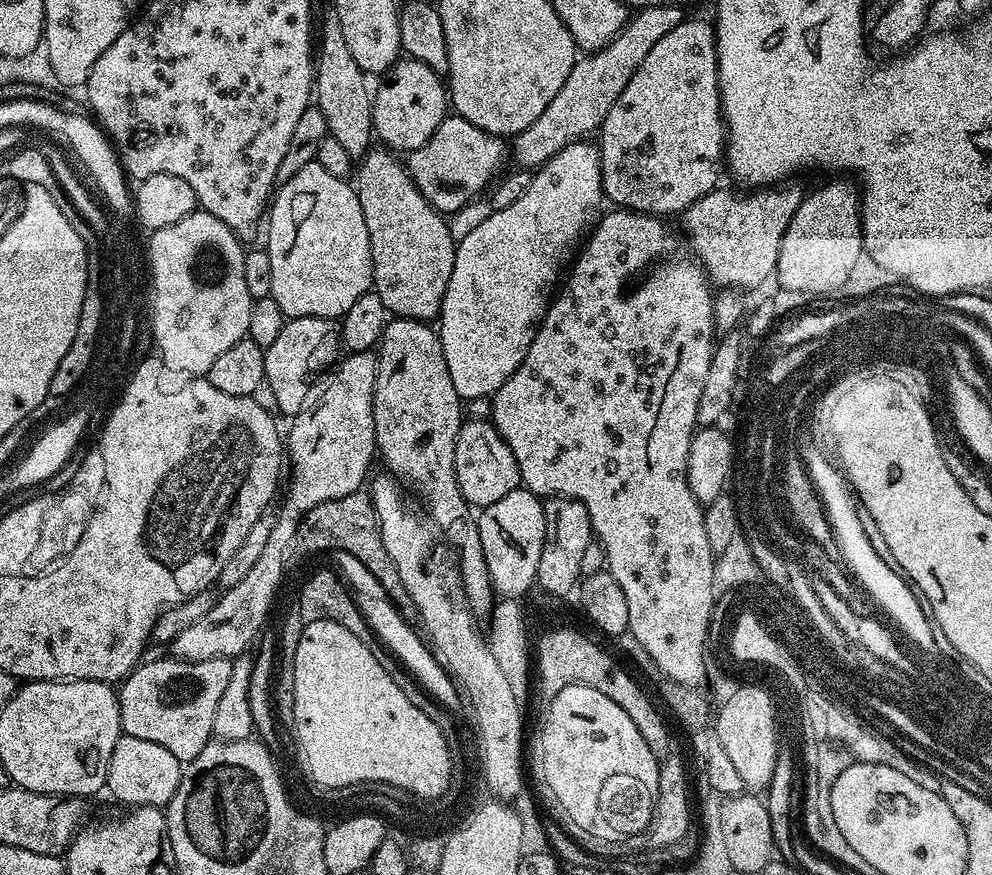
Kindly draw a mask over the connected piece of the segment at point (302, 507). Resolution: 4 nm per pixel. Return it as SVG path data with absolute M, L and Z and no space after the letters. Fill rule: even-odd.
M372 352L345 355L335 365L331 376L332 381L325 386L316 410L310 416L303 415L294 434L289 438L287 435L286 456L292 459L292 481L288 484L280 513L275 513L270 538L266 538L266 546L258 562L254 562L254 567L246 573L242 582L223 589L222 594L216 596L216 604L210 606L203 618L198 618L198 622L182 630L182 634L172 640L170 651L175 659L197 664L207 660L237 658L247 653L284 580L284 555L288 547L293 547L296 531L305 514L322 502L346 498L346 494L354 494L365 487L370 476L368 467L372 464L372 456L377 455L372 409L376 356Z

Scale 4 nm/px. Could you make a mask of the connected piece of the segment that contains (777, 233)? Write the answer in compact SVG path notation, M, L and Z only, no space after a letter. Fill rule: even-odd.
M796 182L764 186L749 191L752 192L749 196L744 190L731 192L718 186L682 213L683 235L717 289L745 290L773 279L782 238L790 226L790 218L794 218L794 210L798 210L806 195L805 189L792 183Z

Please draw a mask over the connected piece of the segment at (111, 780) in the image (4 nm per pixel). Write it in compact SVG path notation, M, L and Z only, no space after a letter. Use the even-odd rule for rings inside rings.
M121 734L114 746L114 754L110 754L108 767L108 782L106 792L116 800L121 800L124 806L150 806L163 809L174 798L174 790L178 790L178 782L182 771L182 762L166 750L166 746L158 746L158 742L146 742L146 738L134 738Z

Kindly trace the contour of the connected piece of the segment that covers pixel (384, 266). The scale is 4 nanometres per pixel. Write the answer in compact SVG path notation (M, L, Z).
M372 146L368 149L355 169L354 187L362 206L362 218L366 218L366 230L370 234L372 283L378 298L382 298L393 317L435 321L439 317L442 298L450 282L450 270L454 270L457 241L450 234L448 220L434 206L430 206L430 202L426 202L418 186L414 186L405 161L387 147Z

